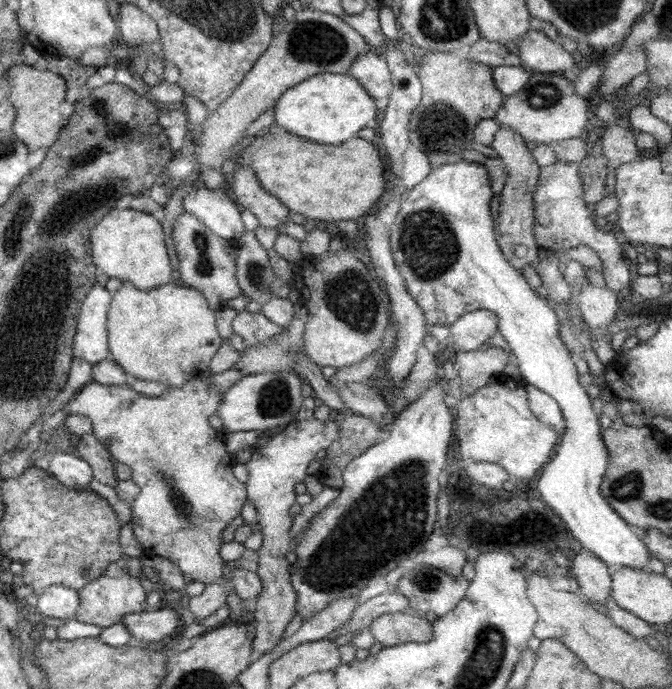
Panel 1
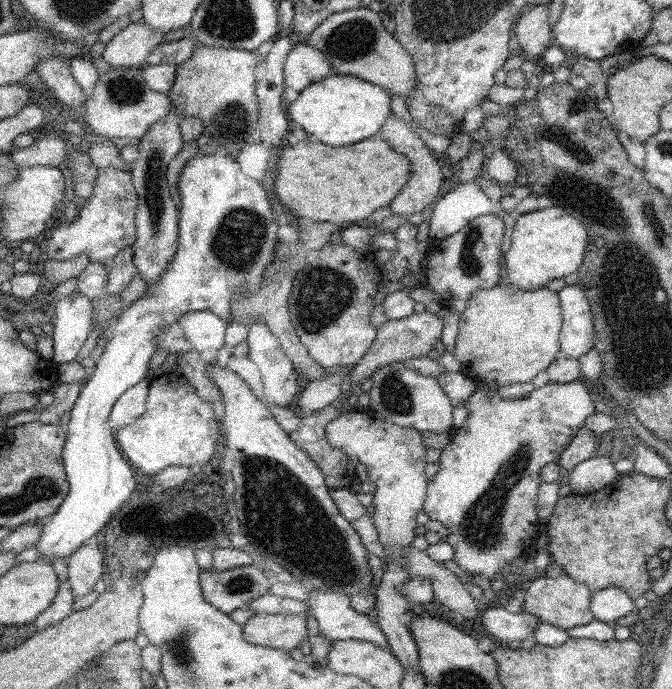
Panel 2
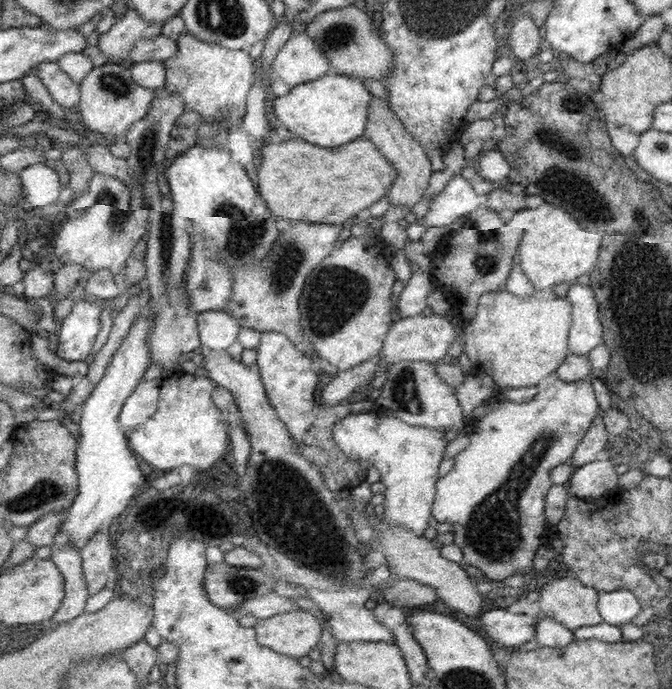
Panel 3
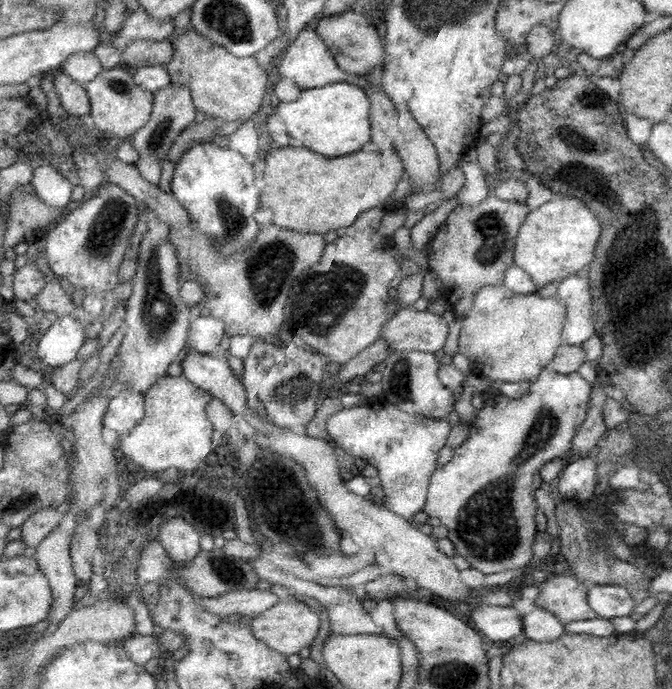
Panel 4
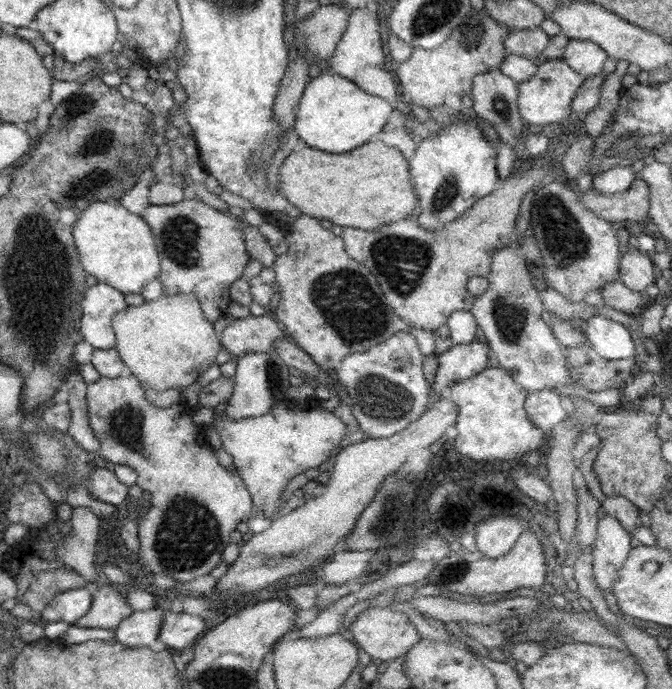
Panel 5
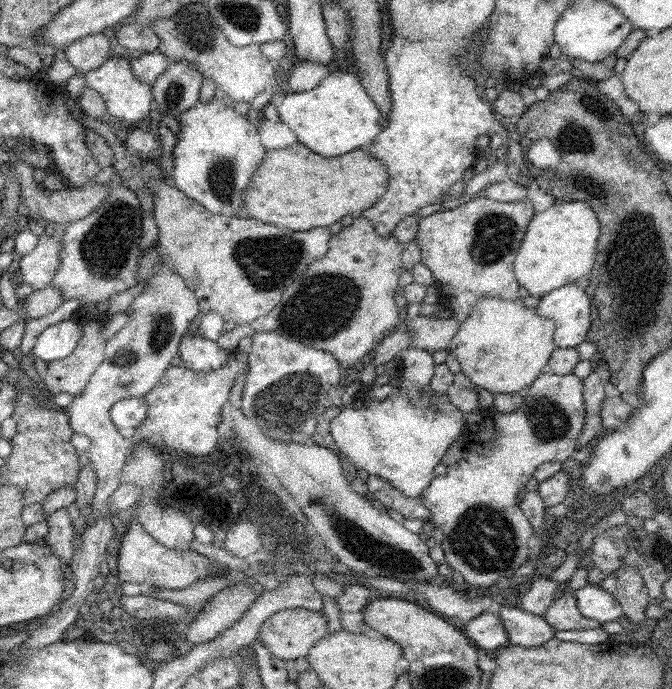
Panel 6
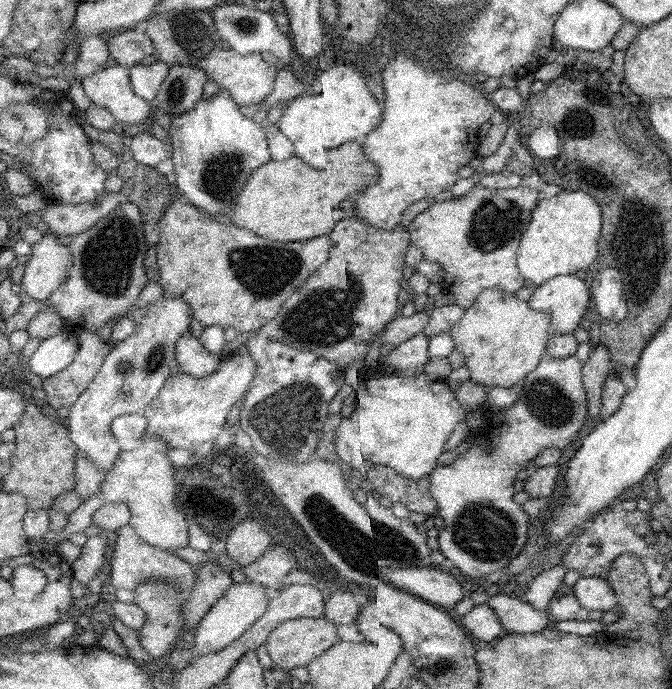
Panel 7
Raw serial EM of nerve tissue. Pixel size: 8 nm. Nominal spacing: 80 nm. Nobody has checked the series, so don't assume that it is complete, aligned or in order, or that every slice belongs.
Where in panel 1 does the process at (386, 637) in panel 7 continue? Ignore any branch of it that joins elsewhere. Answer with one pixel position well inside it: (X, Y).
(322, 655)

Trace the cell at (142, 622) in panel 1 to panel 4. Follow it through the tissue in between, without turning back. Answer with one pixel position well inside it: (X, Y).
(500, 624)

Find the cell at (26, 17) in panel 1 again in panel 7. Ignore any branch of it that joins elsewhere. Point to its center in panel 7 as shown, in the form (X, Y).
(588, 25)

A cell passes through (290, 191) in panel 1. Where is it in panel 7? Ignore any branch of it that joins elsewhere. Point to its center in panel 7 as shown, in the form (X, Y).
(287, 200)

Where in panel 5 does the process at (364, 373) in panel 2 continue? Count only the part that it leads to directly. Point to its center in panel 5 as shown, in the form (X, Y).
(250, 334)

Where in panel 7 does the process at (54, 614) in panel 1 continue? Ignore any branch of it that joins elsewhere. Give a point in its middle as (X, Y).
(593, 594)

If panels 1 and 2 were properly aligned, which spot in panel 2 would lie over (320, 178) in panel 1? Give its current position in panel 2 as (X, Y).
(351, 178)

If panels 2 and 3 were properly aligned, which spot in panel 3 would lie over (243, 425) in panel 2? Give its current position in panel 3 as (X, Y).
(253, 426)

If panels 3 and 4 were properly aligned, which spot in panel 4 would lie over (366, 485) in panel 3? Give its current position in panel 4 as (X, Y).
(360, 478)

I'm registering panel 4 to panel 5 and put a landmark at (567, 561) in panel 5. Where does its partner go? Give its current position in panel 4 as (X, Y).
(100, 567)

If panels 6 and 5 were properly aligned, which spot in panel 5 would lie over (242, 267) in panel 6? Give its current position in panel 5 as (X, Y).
(429, 267)

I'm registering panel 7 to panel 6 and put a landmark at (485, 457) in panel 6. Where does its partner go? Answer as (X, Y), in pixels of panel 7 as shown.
(485, 447)

